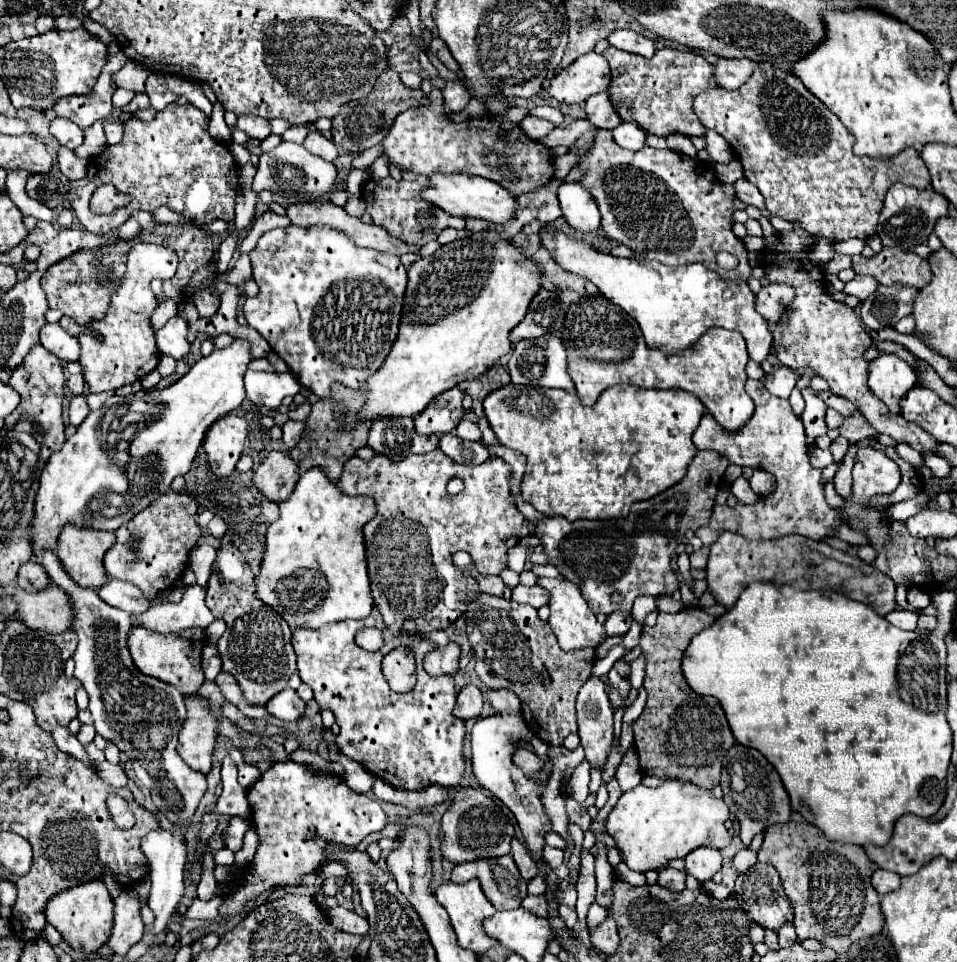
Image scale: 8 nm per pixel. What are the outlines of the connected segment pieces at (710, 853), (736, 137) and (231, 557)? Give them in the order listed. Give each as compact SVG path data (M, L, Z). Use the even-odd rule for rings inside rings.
M700 847L694 849L690 855L686 855L686 871L694 875L700 883L708 881L714 877L714 873L720 871L722 865L722 855L718 849L712 847Z
M760 65L758 71L754 71L754 75L736 91L726 91L722 87L704 91L696 97L694 111L708 129L714 129L732 145L736 159L744 167L746 179L760 189L768 213L778 215L784 221L798 221L798 225L810 235L842 235L842 241L852 237L866 239L876 233L886 191L894 183L904 183L916 189L926 189L930 185L930 173L918 151L912 147L890 159L854 155L854 137L846 131L842 121L794 75L774 69L772 65Z
M228 543L218 549L214 569L206 589L206 605L214 617L226 623L226 631L216 643L222 657L222 671L238 679L248 703L266 705L270 697L288 685L288 677L296 671L296 655L290 643L292 629L282 615L256 597L254 573L236 545Z

